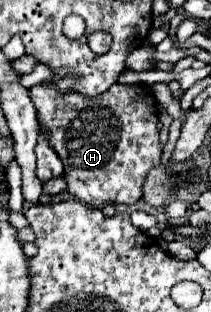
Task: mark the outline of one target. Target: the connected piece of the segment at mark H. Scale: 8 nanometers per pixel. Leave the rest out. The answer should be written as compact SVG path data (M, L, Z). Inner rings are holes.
M36 84L28 92L30 92L30 98L32 98L32 102L34 102L36 110L38 110L40 124L50 132L50 144L52 144L52 148L56 150L56 154L60 156L60 160L64 162L64 178L66 178L66 186L68 186L70 196L74 196L80 202L90 204L94 208L100 208L104 204L126 204L126 206L132 206L132 204L136 204L142 198L142 182L146 178L146 172L152 166L158 166L160 158L162 158L162 146L160 146L160 140L158 140L158 116L156 116L158 114L158 104L156 104L154 96L150 94L150 90L146 86L142 86L142 84L114 84L110 90L106 90L100 96L84 96L80 92L60 94L54 86L48 86L48 84Z

